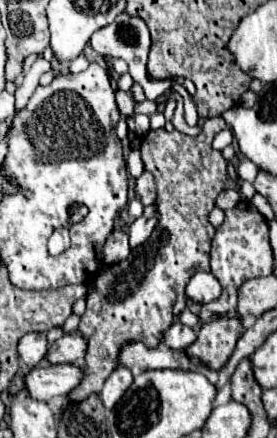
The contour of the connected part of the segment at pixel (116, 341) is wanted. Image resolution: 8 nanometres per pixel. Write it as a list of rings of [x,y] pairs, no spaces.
[[[210,118],[204,122],[202,132],[198,136],[188,136],[178,130],[166,132],[164,128],[160,130],[150,130],[142,142],[142,160],[144,168],[156,178],[156,188],[158,188],[158,198],[156,206],[160,212],[158,226],[154,234],[138,248],[130,252],[130,256],[118,264],[106,266],[92,282],[92,288],[86,294],[86,314],[80,320],[78,334],[88,342],[86,356],[84,356],[84,378],[80,384],[66,396],[62,410],[68,408],[72,402],[82,402],[90,394],[98,394],[102,390],[104,380],[112,374],[112,370],[118,368],[118,356],[120,350],[130,344],[130,342],[142,342],[146,348],[160,348],[164,332],[174,324],[174,318],[186,308],[188,296],[186,296],[186,284],[196,272],[208,272],[210,270],[210,242],[214,236],[214,226],[208,222],[208,212],[216,206],[216,196],[224,190],[228,182],[228,160],[212,150],[212,140],[214,136],[226,126],[222,118]]]

